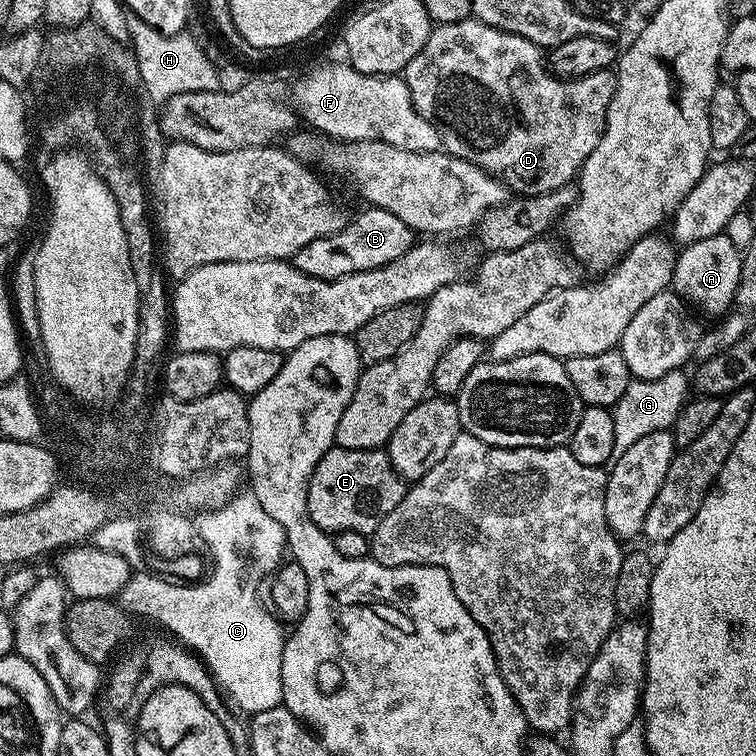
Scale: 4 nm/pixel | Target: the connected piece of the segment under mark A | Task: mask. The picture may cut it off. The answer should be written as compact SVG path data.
M725 233L700 239L679 251L671 287L687 303L696 304L710 314L723 315L735 301L741 278L741 262L741 251L735 248Z

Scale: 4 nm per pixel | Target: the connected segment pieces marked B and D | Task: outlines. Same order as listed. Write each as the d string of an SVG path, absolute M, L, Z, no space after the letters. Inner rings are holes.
M371 206L365 207L365 212L353 215L341 232L318 238L302 250L298 250L294 263L298 270L323 280L337 280L343 276L352 276L355 272L374 270L378 266L386 266L402 254L412 249L414 233L402 222L402 218L394 218L390 210L382 210Z
M475 18L453 24L436 24L428 36L426 46L422 46L422 50L418 50L418 54L414 54L414 58L404 67L402 78L410 90L414 110L418 110L418 114L422 114L422 118L426 118L426 122L433 124L438 130L443 151L447 152L449 156L457 156L466 162L477 164L482 170L503 180L513 193L519 194L521 197L553 192L562 186L572 184L577 179L580 167L586 162L586 158L590 158L594 146L598 146L600 135L604 132L608 107L614 98L616 89L616 74L612 70L592 72L588 76L580 76L576 80L561 80L560 77L553 76L546 67L542 49L537 44L521 36L515 36L513 32L504 32L501 28L483 24L481 20Z

